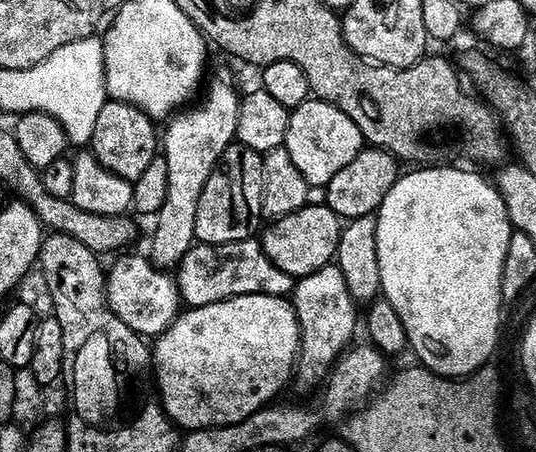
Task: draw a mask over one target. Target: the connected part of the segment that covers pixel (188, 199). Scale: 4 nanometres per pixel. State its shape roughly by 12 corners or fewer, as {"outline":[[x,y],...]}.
{"outline":[[223,71],[162,129],[166,199],[146,253],[175,270],[196,241],[198,195],[236,135]]}

